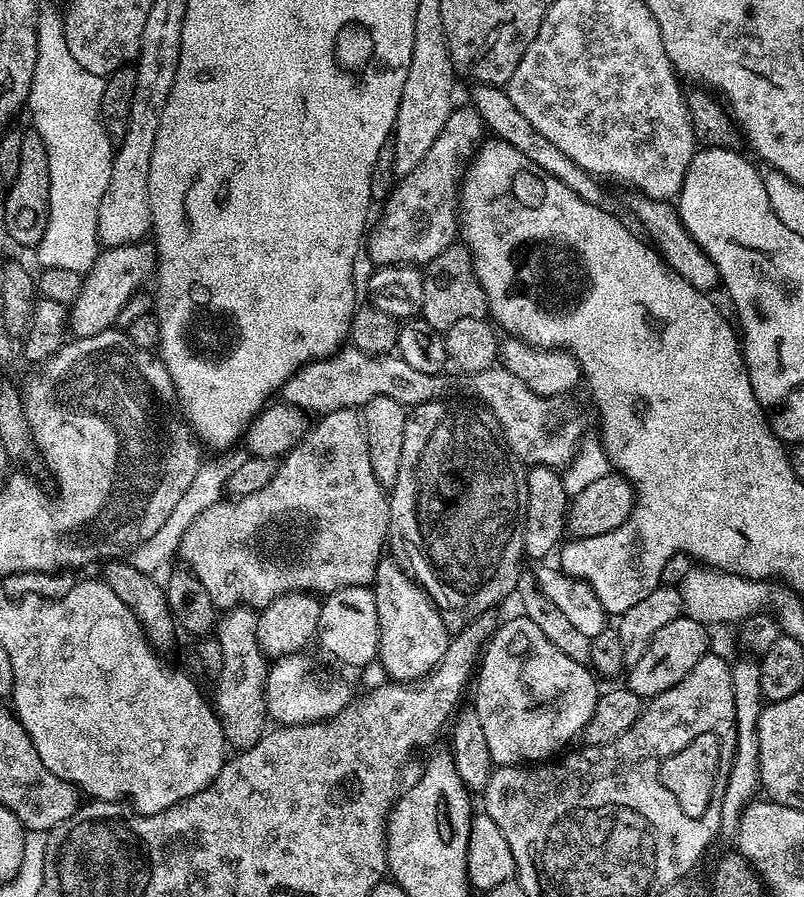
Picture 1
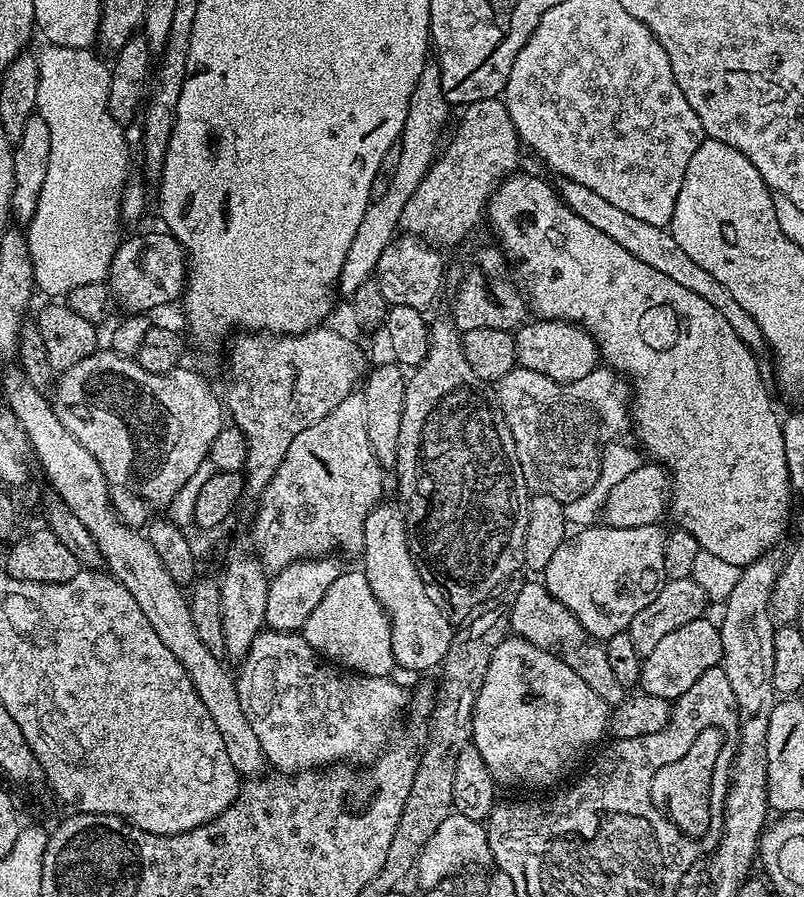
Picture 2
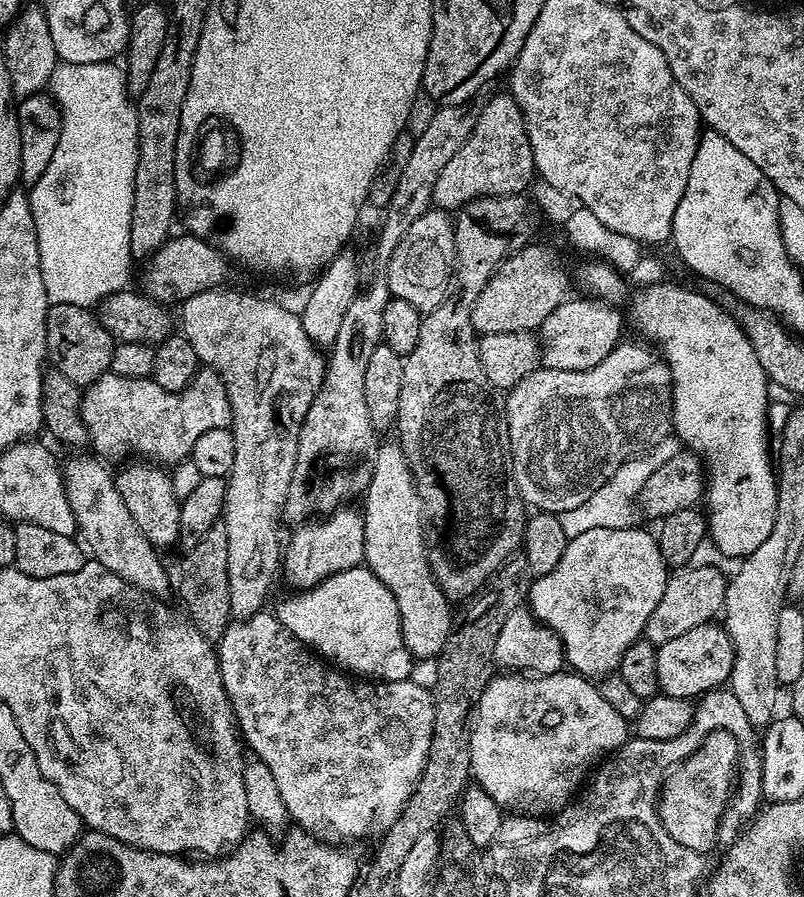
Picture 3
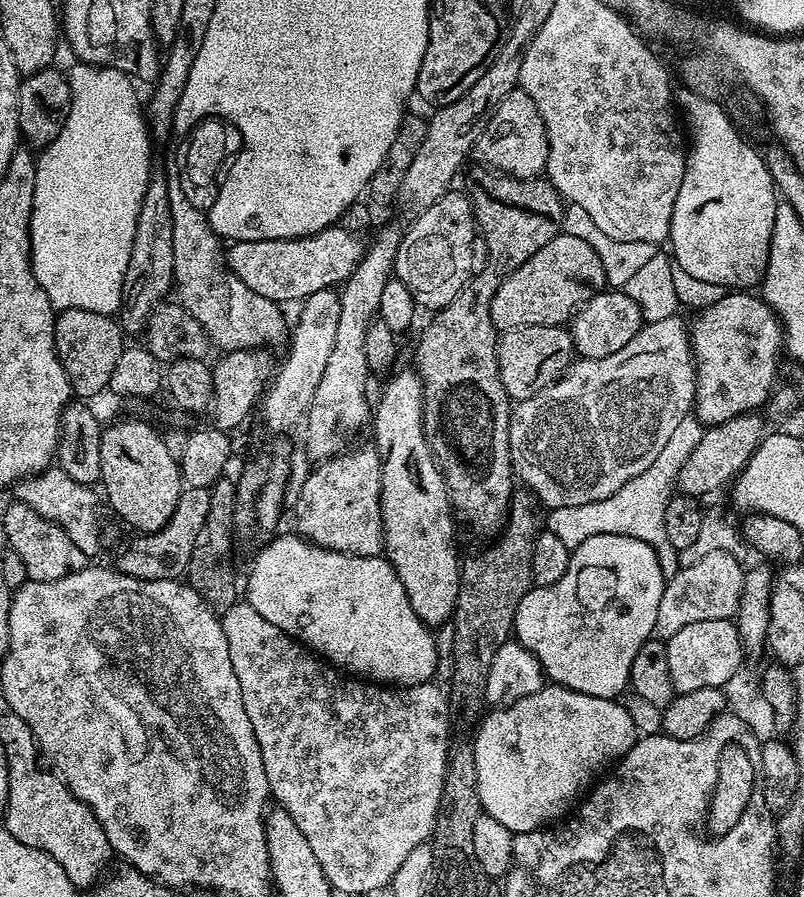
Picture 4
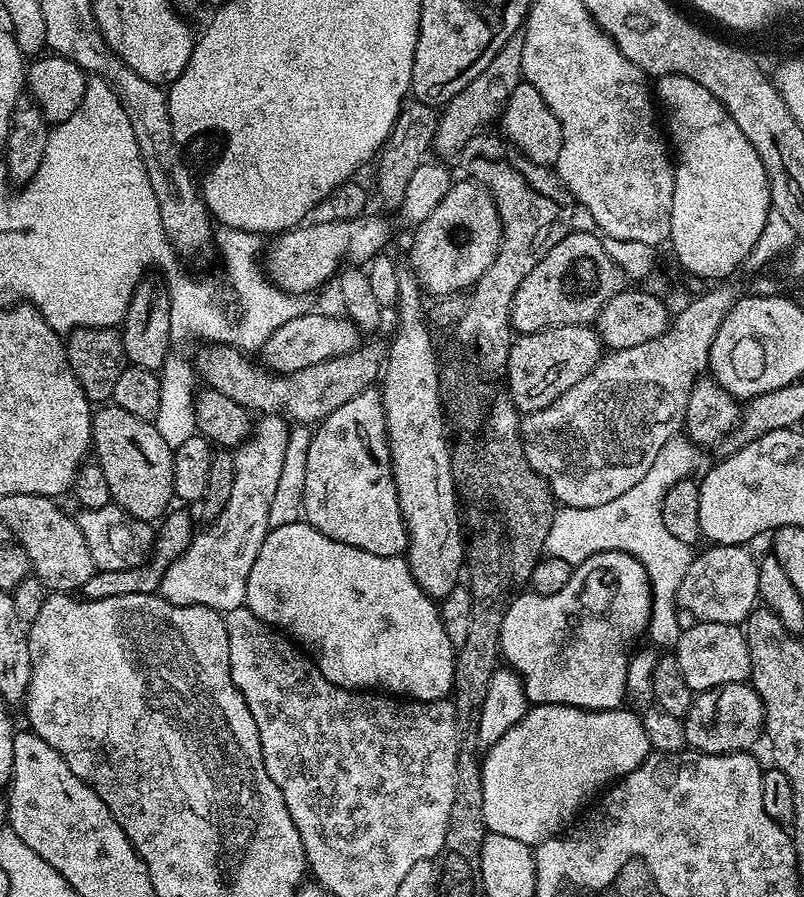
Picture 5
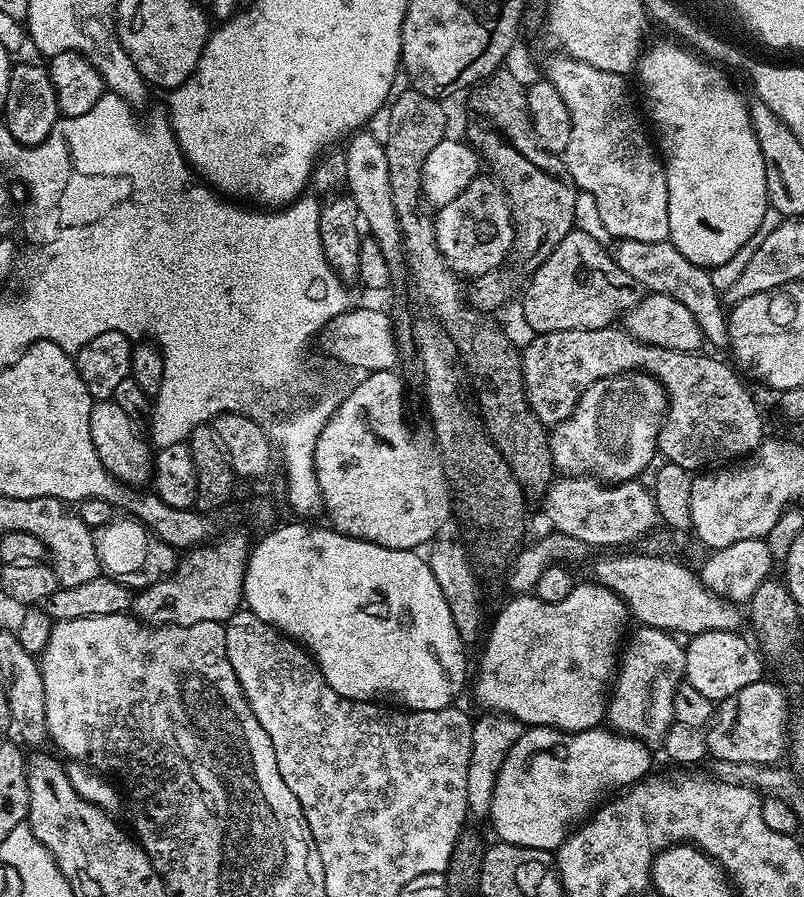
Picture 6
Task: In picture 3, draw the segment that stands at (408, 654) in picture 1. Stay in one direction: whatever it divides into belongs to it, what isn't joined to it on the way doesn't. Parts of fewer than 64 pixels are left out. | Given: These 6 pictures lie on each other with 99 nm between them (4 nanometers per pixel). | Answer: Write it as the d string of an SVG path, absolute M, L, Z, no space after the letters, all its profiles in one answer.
M381 443L377 447L372 477L368 491L363 493L363 500L362 515L366 530L364 564L383 582L386 590L394 594L394 602L398 602L406 650L410 650L417 661L431 661L440 655L442 646L446 646L454 608L433 578L432 568L428 565L424 502L420 499L416 479L399 443Z

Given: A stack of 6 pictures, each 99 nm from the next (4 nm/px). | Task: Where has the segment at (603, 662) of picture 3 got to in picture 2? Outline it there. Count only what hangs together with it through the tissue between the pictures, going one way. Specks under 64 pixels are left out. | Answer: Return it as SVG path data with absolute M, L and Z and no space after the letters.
M659 523L637 528L610 528L607 526L584 526L580 532L569 535L554 558L550 558L550 566L542 573L544 589L550 593L562 606L570 610L570 614L579 622L585 633L589 632L596 642L606 642L614 634L627 632L634 614L650 602L658 594L660 585L665 579L663 570L663 554L665 529L660 529Z

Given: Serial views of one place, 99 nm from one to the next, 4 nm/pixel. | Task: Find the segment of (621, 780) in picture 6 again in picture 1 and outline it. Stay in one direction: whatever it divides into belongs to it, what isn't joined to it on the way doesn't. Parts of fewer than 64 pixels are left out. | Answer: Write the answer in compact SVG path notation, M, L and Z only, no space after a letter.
M517 614L513 620L508 620L505 624L503 621L497 627L496 633L488 641L482 653L482 659L478 664L478 671L474 676L475 684L476 701L474 701L474 707L479 721L482 722L482 731L486 737L486 747L490 750L490 758L493 765L496 766L503 766L505 764L532 766L537 762L551 761L557 754L563 753L569 747L567 744L575 736L577 739L583 733L586 722L590 722L590 718L594 714L594 706L598 702L600 695L602 695L601 689L596 689L596 684L598 685L597 677L585 665L574 662L572 658L566 658L566 654L562 654L562 650L558 650L558 646L554 646L554 642L550 642L550 638L546 638L546 634L542 634L542 630L538 630L538 626L534 626L534 622L530 622L528 617L523 614Z

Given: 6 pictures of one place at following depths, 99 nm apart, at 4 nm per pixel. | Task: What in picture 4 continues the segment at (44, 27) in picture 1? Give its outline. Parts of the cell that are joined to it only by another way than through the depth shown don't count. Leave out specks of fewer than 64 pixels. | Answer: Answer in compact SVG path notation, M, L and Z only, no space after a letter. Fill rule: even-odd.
M83 62L73 63L72 69L67 69L66 75L68 77L68 85L72 91L72 105L68 111L68 117L64 119L64 127L61 128L59 134L54 138L54 142L48 145L39 153L36 162L36 189L34 190L34 206L32 207L32 221L30 222L30 234L32 235L32 272L40 280L42 290L46 290L46 298L50 298L53 308L57 310L63 310L65 308L73 308L74 310L94 310L98 314L111 315L119 313L124 298L124 279L126 278L126 266L130 266L130 250L134 246L134 234L136 233L136 227L140 221L140 209L144 207L144 195L146 194L146 186L150 179L150 171L148 167L151 166L152 160L148 157L148 140L150 141L150 129L146 123L145 117L142 115L142 100L136 97L136 88L132 85L133 77L127 72L118 70L117 68L105 68L103 66L97 66L94 64L85 64ZM113 266L114 278L108 273L108 267ZM106 288L114 288L114 290L108 292Z

